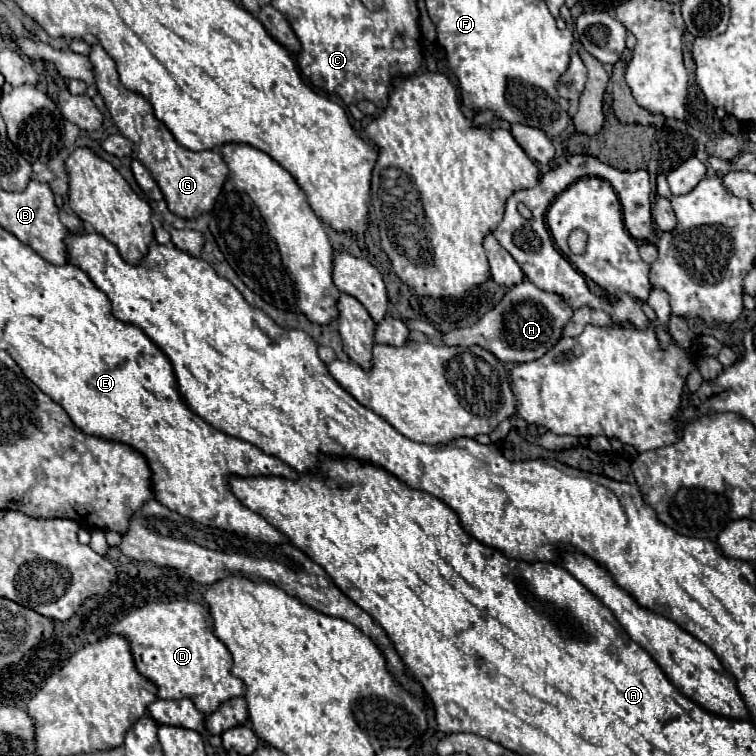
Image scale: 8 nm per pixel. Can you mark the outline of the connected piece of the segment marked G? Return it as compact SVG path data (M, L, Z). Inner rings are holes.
M100 45L92 47L90 61L94 65L98 93L104 97L104 103L120 133L130 141L134 141L134 157L142 161L142 165L152 173L154 181L158 183L168 203L168 209L182 219L196 219L202 213L210 211L228 177L228 167L222 155L214 151L214 157L200 157L196 151L182 147L174 139L174 135L166 129L166 125L154 117L152 105L140 93L120 87L122 83L118 79L116 63L108 57L108 53Z

